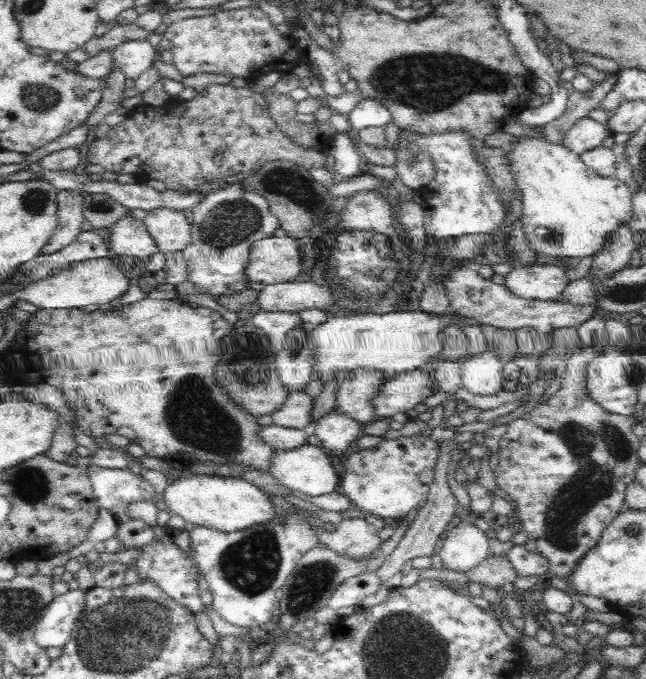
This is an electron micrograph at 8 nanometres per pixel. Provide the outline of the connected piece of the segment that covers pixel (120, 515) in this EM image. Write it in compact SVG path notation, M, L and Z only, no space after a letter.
M91 463L87 466L89 479L92 484L93 496L96 498L97 504L108 510L115 518L119 525L128 522L128 504L134 502L151 502L158 495L155 489L142 476L136 476L127 468L113 469L102 468Z

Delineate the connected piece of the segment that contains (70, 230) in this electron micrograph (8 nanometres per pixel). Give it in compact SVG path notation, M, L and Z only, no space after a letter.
M80 189L65 190L57 192L57 212L56 212L56 230L38 255L47 255L64 248L71 243L78 234L81 233L84 213L82 213L82 204L84 204L84 192Z

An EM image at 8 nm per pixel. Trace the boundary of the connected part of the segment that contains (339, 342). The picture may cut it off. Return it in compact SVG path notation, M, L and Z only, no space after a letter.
M390 311L382 313L355 312L348 316L330 316L327 321L315 325L310 332L310 337L314 341L314 370L312 376L315 379L334 381L342 380L349 375L350 371L362 367L376 369L382 373L384 380L392 380L400 373L421 368L426 363L436 361L438 352L442 352L442 341L440 332L442 328L450 324L458 324L461 328L472 319L460 316L456 312L448 312L443 315L428 314L424 311Z

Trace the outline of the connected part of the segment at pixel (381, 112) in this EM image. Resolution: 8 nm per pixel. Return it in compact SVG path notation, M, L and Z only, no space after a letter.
M365 98L358 102L347 117L350 131L353 133L366 127L384 127L393 122L392 113L382 103L372 98Z

